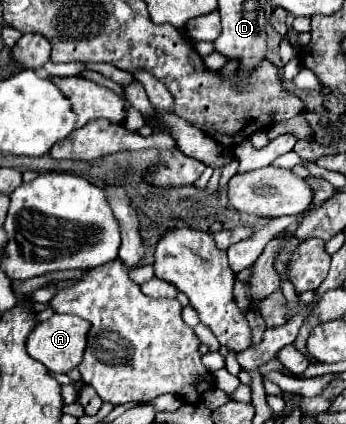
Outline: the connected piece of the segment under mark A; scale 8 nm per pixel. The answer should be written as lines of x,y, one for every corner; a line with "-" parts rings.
53,314
49,320
39,322
35,326
35,330
29,334
27,352
33,360
41,362
47,370
51,370
55,374
67,374
73,368
77,368
79,362
83,360
83,352
85,352
85,344
87,344
87,330
89,330
89,322
79,316

